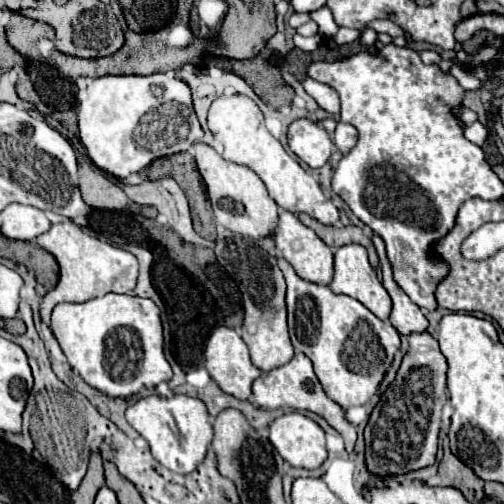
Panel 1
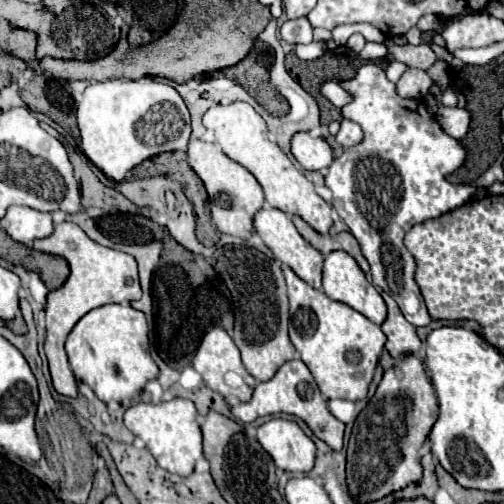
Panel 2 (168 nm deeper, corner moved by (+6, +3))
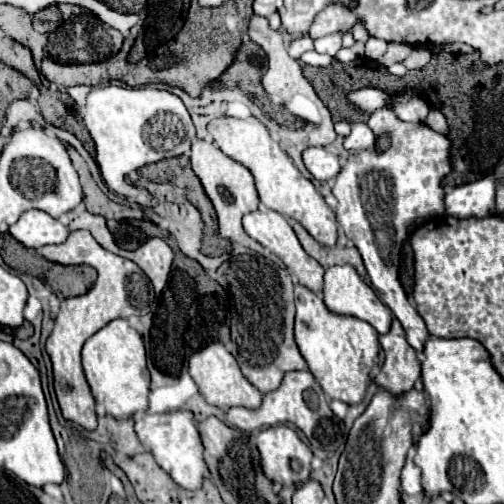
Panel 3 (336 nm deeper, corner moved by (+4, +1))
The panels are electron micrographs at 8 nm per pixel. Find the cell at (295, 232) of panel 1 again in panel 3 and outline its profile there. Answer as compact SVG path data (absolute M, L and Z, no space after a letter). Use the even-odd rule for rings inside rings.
M256 209L256 211L248 213L248 215L244 215L242 223L244 223L246 233L248 233L252 239L256 239L262 247L266 247L268 251L272 251L274 255L278 255L278 257L282 259L282 263L286 265L286 269L288 269L292 275L296 275L298 283L302 283L304 287L308 287L308 289L314 291L314 293L320 293L320 291L322 291L324 267L322 267L318 261L314 261L314 259L302 249L302 245L300 245L296 233L294 233L294 229L288 225L288 221L286 221L284 215L280 215L280 213L272 211L272 209Z

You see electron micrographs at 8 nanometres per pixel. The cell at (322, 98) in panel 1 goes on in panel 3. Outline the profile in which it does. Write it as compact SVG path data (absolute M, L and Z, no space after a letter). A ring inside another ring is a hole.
M370 87L350 91L350 97L348 97L348 101L350 101L352 105L356 105L356 107L360 107L362 111L368 111L368 113L384 107L390 99L392 99L392 97L386 93L386 89L370 89Z

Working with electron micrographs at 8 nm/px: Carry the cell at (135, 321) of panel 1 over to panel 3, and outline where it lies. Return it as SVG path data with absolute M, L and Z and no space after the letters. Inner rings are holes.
M114 319L94 333L82 347L82 367L94 399L116 419L132 417L148 407L150 373L146 367L146 351L142 335L128 325L126 319Z

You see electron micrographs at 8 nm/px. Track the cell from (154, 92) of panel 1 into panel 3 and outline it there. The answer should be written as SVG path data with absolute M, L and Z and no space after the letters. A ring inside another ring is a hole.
M106 85L88 93L84 125L96 145L96 163L110 191L130 197L126 175L160 159L190 155L194 125L182 99L166 89Z

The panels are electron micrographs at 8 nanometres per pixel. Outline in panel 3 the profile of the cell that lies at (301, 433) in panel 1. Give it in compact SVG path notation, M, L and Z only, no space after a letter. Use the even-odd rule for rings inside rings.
M276 425L276 427L262 429L258 433L258 437L256 437L256 447L260 451L262 469L264 469L264 473L266 473L268 479L280 481L282 485L300 485L300 483L304 483L304 481L310 479L312 451L308 449L306 443L300 441L300 437L296 435L296 431L290 429L288 425Z

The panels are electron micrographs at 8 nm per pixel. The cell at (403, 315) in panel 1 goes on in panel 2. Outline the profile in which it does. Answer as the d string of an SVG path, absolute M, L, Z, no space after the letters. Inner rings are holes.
M382 295L382 299L388 305L388 317L382 323L382 331L388 337L386 349L394 359L400 359L404 355L414 355L420 351L422 343L416 335L416 327L412 327L404 315L400 315L400 309L396 307L396 301L390 295Z

